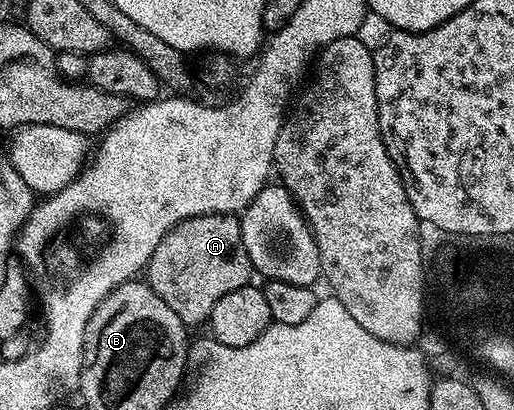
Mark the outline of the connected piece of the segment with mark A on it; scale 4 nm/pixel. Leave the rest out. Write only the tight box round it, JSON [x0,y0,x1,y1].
[144,214,252,328]

